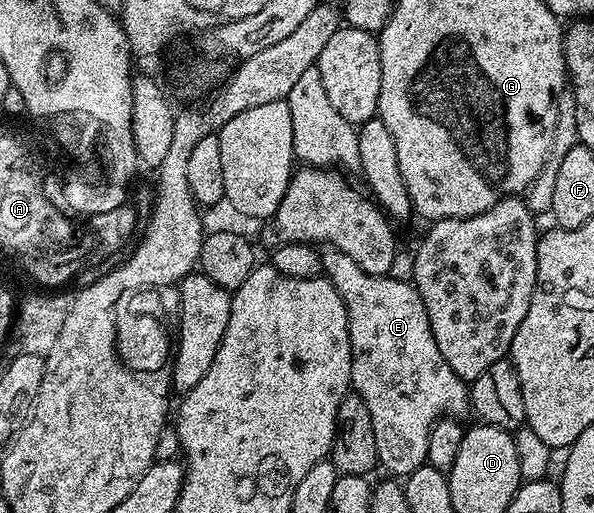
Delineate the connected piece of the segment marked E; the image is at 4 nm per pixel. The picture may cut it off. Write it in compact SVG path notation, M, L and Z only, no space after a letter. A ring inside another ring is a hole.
M334 246L325 247L321 255L322 274L336 288L348 312L348 332L352 348L350 384L353 393L359 394L364 404L368 404L368 412L372 415L378 466L386 469L390 476L411 474L426 461L428 436L435 424L443 420L461 419L461 414L470 410L470 387L460 376L456 376L456 372L452 372L452 368L448 368L448 360L440 356L424 300L416 287L384 274L364 272L364 268L360 268L360 264L352 260L352 256L344 256L344 252Z

